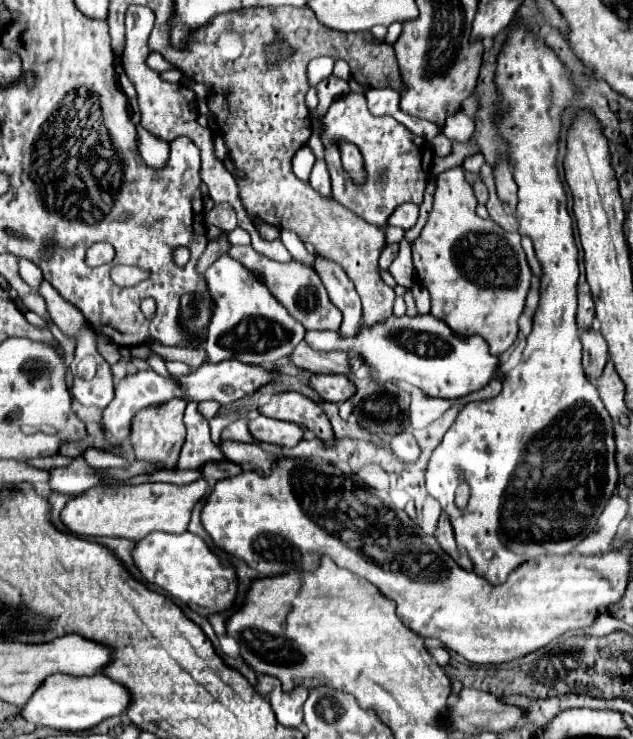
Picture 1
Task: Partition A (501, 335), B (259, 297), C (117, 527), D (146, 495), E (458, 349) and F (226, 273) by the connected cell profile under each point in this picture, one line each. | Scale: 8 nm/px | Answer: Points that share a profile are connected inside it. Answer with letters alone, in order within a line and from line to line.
A
B F
C D
E

